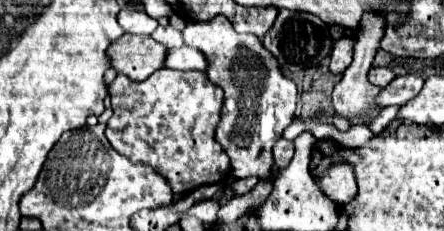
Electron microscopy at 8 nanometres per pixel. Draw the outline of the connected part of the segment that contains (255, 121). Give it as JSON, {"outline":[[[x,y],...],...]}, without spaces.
{"outline":[[[225,16],[211,20],[187,20],[183,28],[187,46],[197,48],[207,58],[207,76],[225,90],[223,118],[217,126],[217,142],[227,150],[235,178],[255,176],[259,180],[275,180],[279,168],[273,162],[273,146],[283,130],[295,120],[297,86],[283,76],[279,62],[263,46],[261,38],[247,34],[247,42],[233,30]]]}

